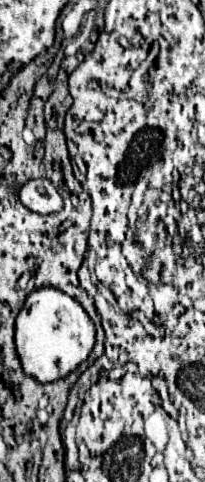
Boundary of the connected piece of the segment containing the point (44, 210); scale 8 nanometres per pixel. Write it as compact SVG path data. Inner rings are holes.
M28 180L20 190L22 204L36 214L54 214L62 210L62 196L50 180Z

